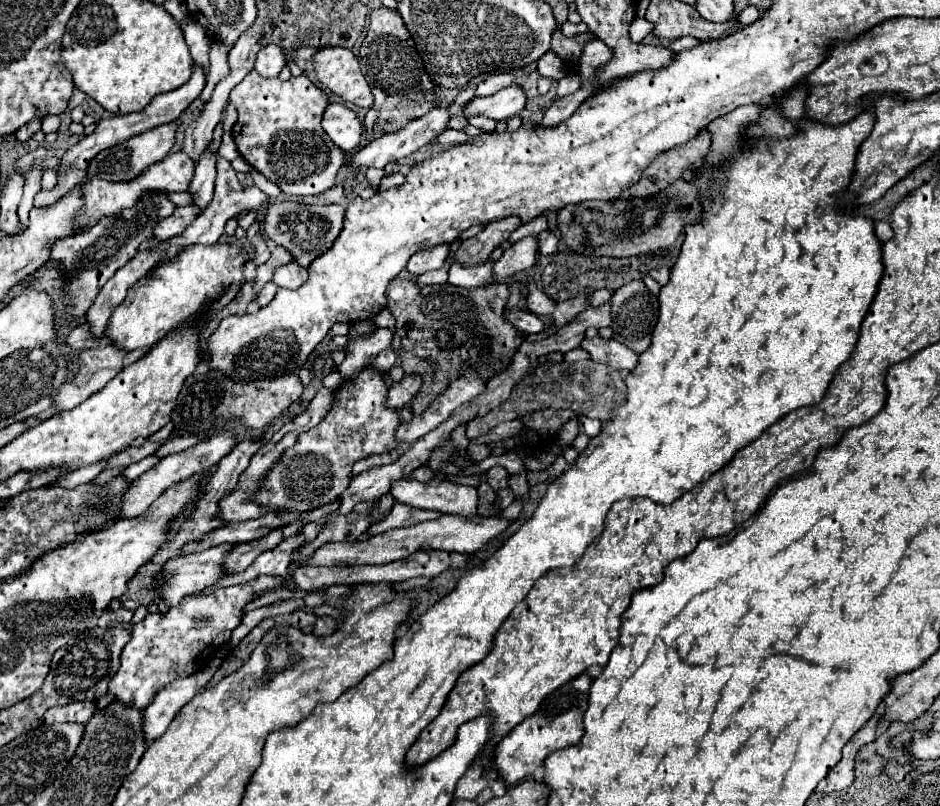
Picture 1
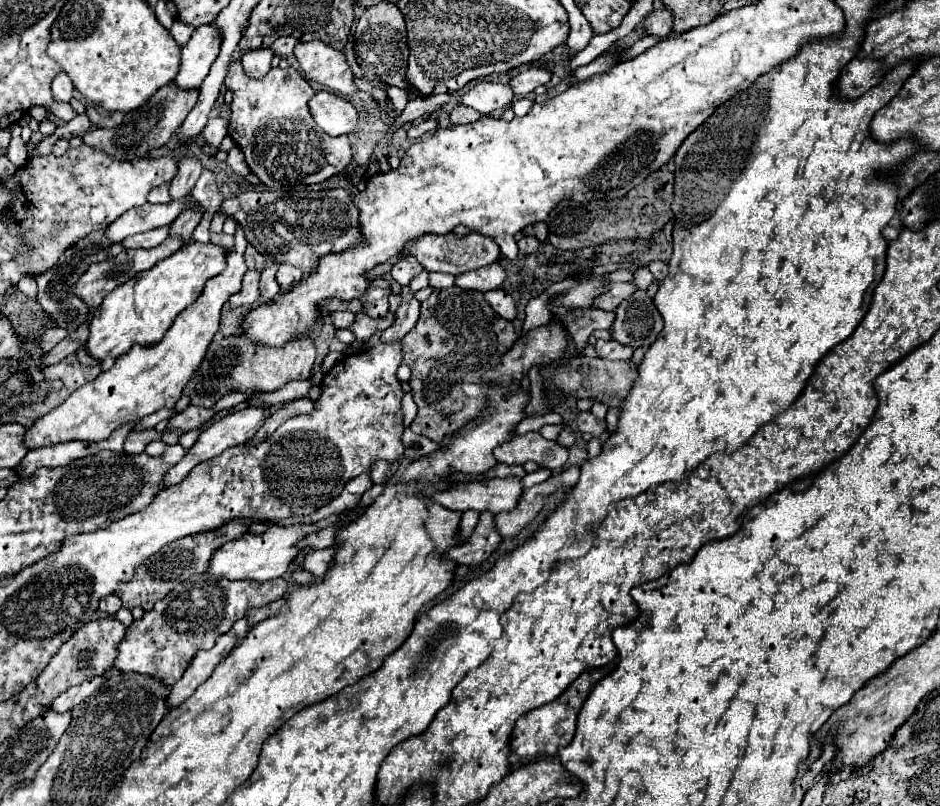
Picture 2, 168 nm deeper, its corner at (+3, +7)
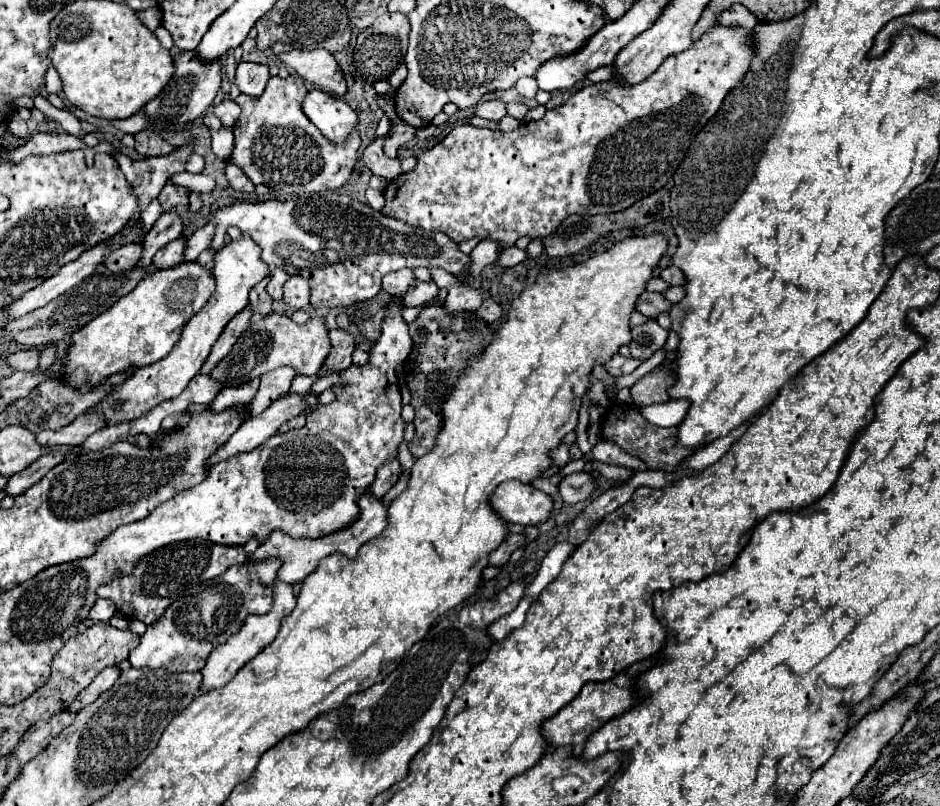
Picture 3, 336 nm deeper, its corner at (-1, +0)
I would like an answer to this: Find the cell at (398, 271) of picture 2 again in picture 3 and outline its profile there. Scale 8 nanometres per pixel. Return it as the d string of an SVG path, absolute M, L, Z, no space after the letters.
M410 268L404 270L396 270L396 272L388 272L382 278L382 290L392 294L392 296L404 296L408 286L414 282L414 274Z

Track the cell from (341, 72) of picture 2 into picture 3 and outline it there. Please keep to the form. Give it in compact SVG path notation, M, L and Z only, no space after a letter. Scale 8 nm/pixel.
M316 48L316 50L292 50L286 54L278 54L278 58L292 68L302 80L318 86L324 92L344 96L346 94L346 82L342 74L336 70L338 62L328 50Z

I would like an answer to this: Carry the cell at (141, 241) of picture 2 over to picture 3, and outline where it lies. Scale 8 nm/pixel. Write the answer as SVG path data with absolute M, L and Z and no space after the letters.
M124 244L122 248L108 254L102 264L114 274L132 270L136 266L136 258L140 258L140 250L142 250L142 244Z

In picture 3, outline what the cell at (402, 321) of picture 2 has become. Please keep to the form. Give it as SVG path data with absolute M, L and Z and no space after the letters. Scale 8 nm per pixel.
M414 280L414 284L406 290L402 302L404 302L404 306L422 306L430 298L434 298L436 294L438 294L438 286L434 282Z

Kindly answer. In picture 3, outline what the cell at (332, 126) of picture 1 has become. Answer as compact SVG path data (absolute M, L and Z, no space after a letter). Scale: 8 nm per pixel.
M310 90L302 102L302 112L308 120L332 142L344 142L356 126L356 112L322 90Z

